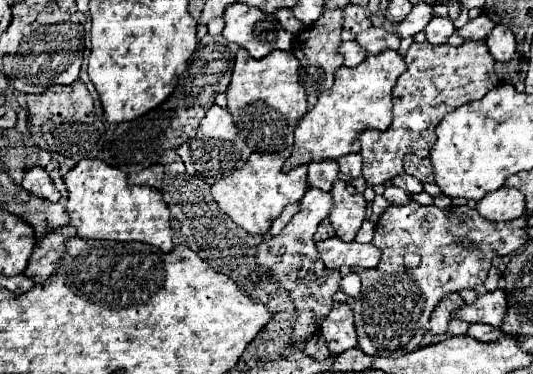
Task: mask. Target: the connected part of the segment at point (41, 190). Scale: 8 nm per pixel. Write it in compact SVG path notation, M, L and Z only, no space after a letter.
M33 165L31 169L25 171L23 181L21 181L21 187L25 191L37 195L37 197L43 197L43 199L53 199L55 201L55 199L61 197L59 191L55 189L51 177L47 175L45 167L41 167L41 165Z

